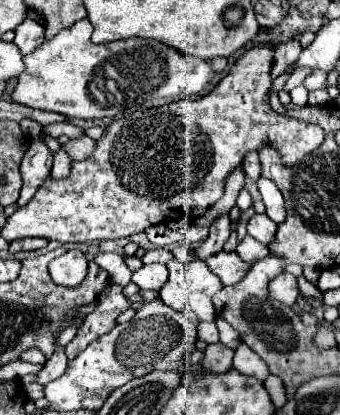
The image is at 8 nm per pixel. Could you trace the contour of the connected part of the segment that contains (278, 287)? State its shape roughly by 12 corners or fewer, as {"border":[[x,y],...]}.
{"border":[[278,274],[268,292],[282,304],[294,306],[300,290],[296,276]]}

